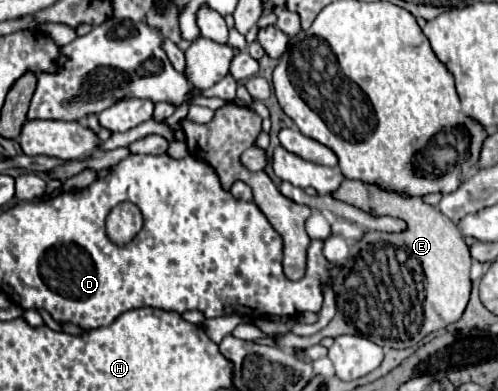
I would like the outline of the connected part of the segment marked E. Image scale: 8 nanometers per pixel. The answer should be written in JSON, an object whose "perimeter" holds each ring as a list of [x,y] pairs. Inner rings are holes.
{"perimeter":[[[343,181],[333,197],[363,211],[401,217],[407,221],[407,231],[369,231],[363,241],[355,243],[341,273],[335,277],[333,291],[337,313],[329,325],[311,337],[299,337],[293,333],[275,335],[273,341],[277,347],[307,349],[317,345],[323,337],[359,335],[383,349],[409,349],[429,333],[445,329],[463,317],[471,297],[471,257],[461,231],[451,219],[447,219],[437,207],[425,203],[423,197],[403,197],[395,191],[385,191],[363,181]]]}

